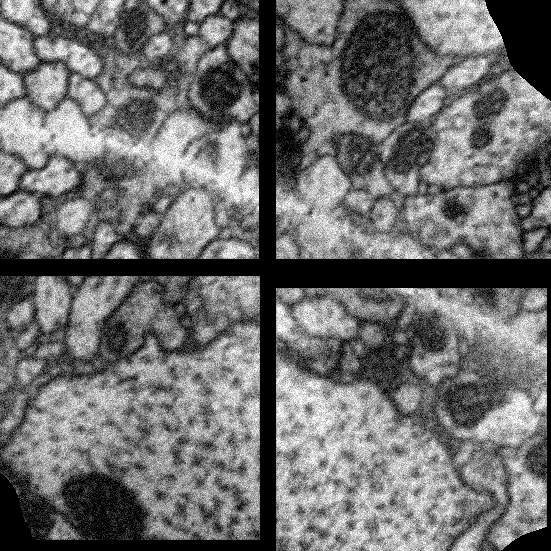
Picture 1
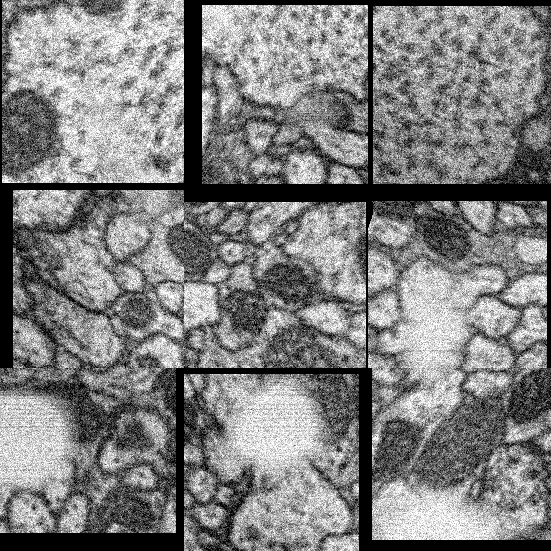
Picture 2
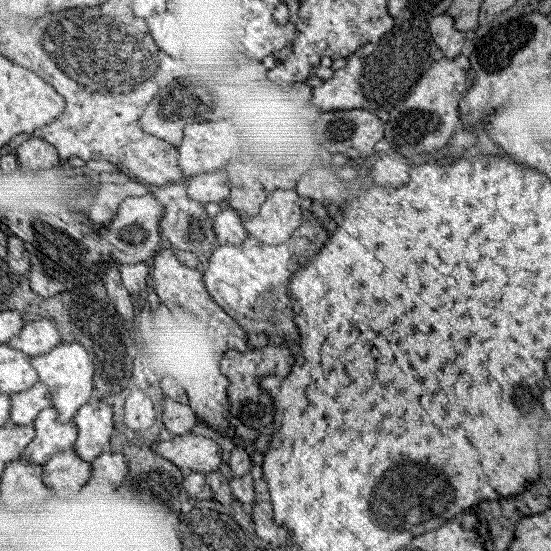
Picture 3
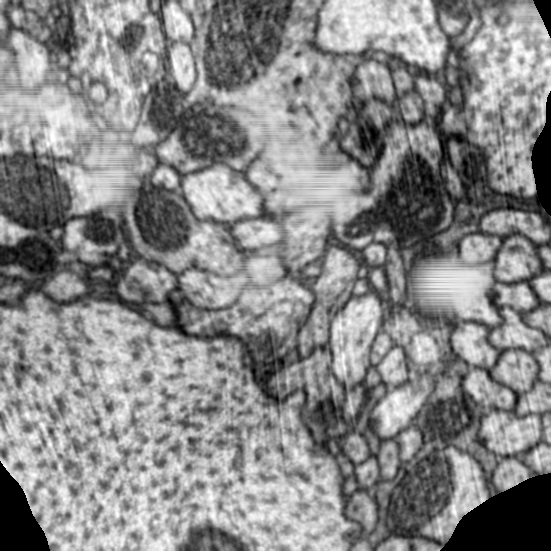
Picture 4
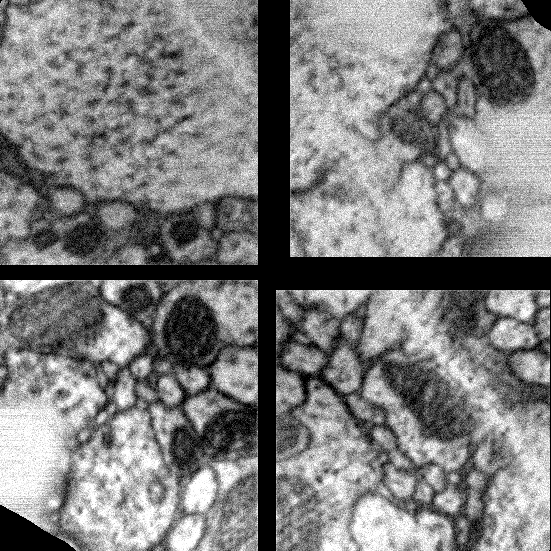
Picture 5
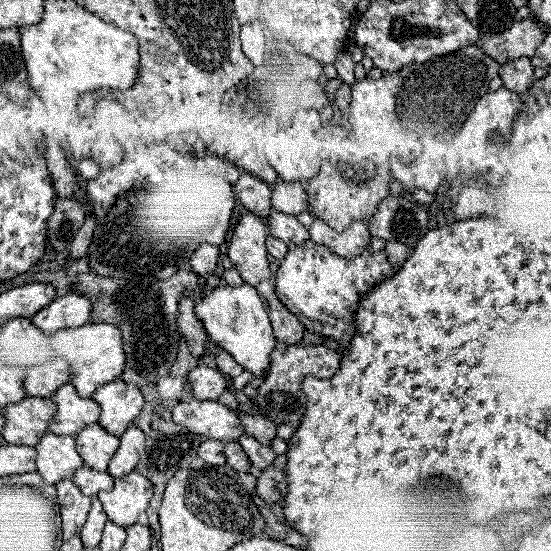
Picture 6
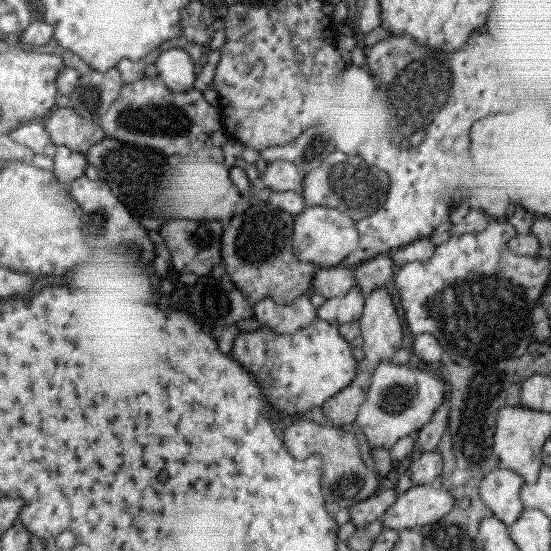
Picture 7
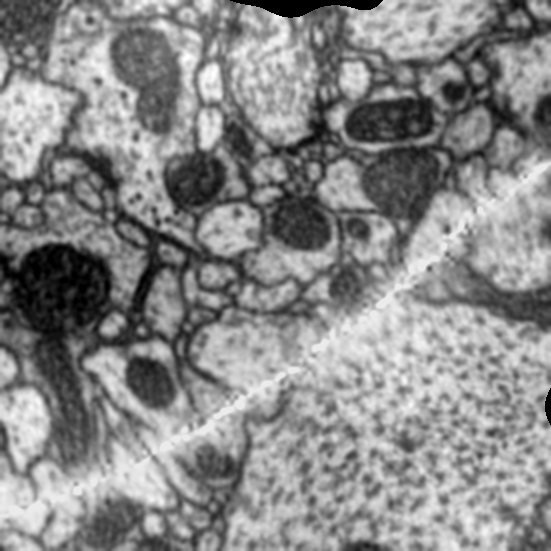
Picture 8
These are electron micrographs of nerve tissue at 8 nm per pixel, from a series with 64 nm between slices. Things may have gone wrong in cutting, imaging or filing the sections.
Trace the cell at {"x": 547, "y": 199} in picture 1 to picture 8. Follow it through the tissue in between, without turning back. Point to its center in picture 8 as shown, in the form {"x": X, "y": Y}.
{"x": 354, "y": 77}

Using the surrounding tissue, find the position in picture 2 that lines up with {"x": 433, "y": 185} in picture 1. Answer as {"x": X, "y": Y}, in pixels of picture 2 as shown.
{"x": 296, "y": 230}

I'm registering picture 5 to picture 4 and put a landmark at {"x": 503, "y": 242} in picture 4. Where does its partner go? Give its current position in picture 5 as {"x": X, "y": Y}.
{"x": 535, "y": 345}

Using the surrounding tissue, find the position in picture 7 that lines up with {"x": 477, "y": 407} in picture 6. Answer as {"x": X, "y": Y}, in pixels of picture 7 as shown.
{"x": 140, "y": 507}

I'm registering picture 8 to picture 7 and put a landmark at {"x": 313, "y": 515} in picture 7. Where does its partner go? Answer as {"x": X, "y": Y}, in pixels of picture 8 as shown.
{"x": 251, "y": 490}

